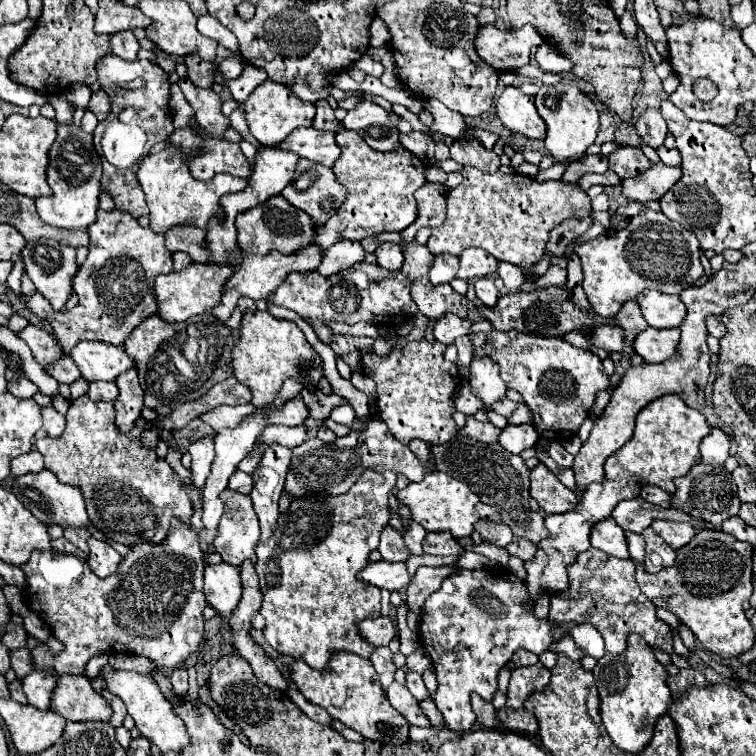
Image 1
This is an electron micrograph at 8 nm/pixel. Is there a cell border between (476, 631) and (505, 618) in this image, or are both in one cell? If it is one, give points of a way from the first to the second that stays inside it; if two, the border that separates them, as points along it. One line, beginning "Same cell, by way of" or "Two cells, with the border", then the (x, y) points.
Same cell, by way of (477, 616)

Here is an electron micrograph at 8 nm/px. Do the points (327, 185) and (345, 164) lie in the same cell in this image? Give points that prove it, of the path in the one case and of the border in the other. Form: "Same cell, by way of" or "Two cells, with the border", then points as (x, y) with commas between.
Two cells, with the border (315, 225), (326, 223), (335, 212), (338, 212), (342, 203), (346, 200), (347, 189), (336, 181), (332, 168)

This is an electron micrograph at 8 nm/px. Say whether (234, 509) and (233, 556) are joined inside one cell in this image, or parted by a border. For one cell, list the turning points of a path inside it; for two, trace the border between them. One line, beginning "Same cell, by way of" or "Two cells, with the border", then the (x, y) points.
Same cell, by way of (239, 533)

